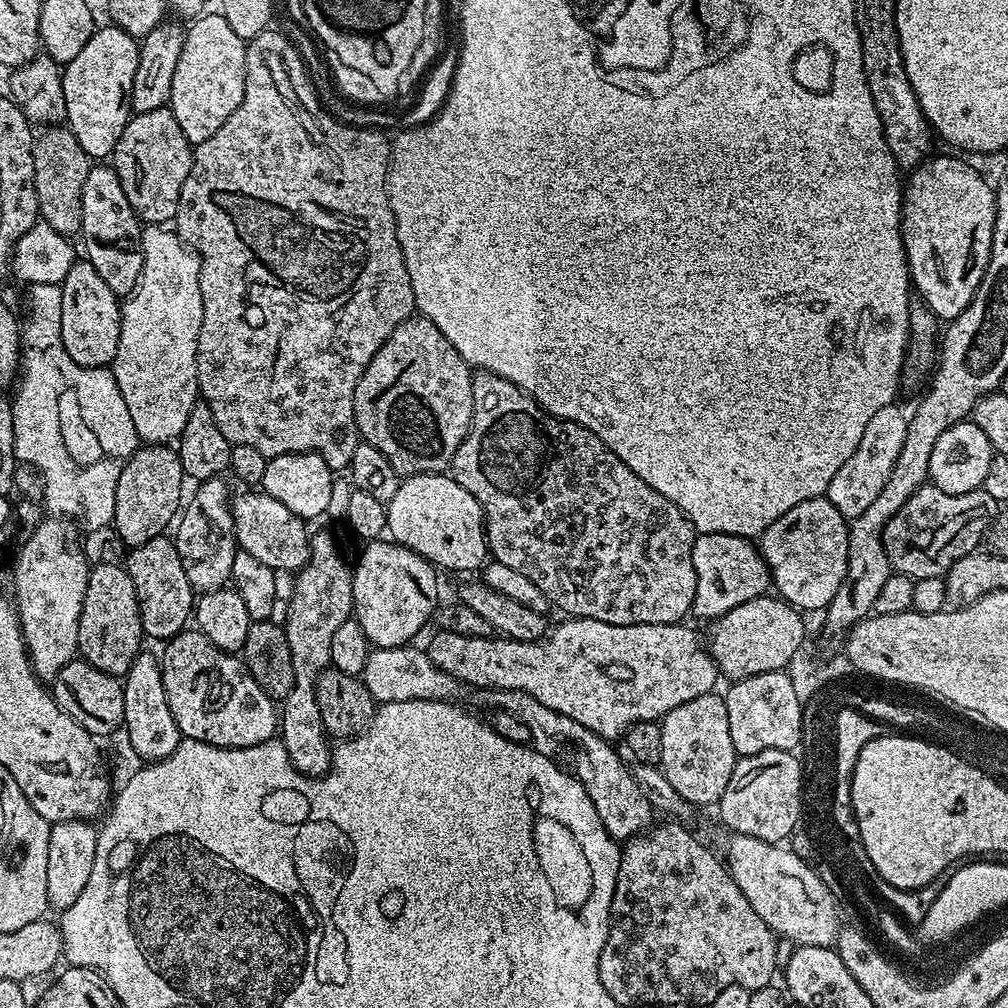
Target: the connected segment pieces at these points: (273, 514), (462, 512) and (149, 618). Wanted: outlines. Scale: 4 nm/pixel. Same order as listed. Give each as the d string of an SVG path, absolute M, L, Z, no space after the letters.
M244 490L237 500L235 497L231 501L231 506L230 524L239 551L251 554L266 566L290 570L293 574L306 566L312 553L312 542L309 525L301 516L290 514L282 502L270 498L262 490Z
M431 472L403 477L387 506L387 535L403 548L417 552L437 569L472 572L475 568L476 571L483 569L489 559L484 507L470 490L462 490L451 475Z
M163 534L151 538L144 545L133 547L128 554L126 567L130 582L134 582L144 635L149 641L167 642L179 632L185 631L194 616L192 583L190 578L186 578L182 558L178 558L175 539Z

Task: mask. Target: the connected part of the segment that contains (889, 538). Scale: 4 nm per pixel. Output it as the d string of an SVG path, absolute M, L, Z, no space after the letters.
M926 482L910 498L906 498L906 506L890 518L890 522L884 528L884 549L886 558L890 558L893 573L901 576L911 576L913 580L922 578L943 577L948 567L958 558L977 551L982 541L988 535L988 527L998 511L998 501L990 498L983 490L977 490L970 494L946 494L938 490L931 482Z

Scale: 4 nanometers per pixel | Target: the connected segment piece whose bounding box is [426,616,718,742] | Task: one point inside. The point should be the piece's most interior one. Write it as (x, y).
(608, 678)

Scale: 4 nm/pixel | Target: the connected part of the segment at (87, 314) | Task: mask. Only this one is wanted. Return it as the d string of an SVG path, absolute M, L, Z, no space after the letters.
M87 258L77 259L66 274L63 284L60 285L62 294L62 346L66 346L66 354L78 362L78 366L87 368L108 368L112 359L118 354L118 334L120 333L120 305L121 301L102 282L102 277L98 275L98 270L90 266Z

